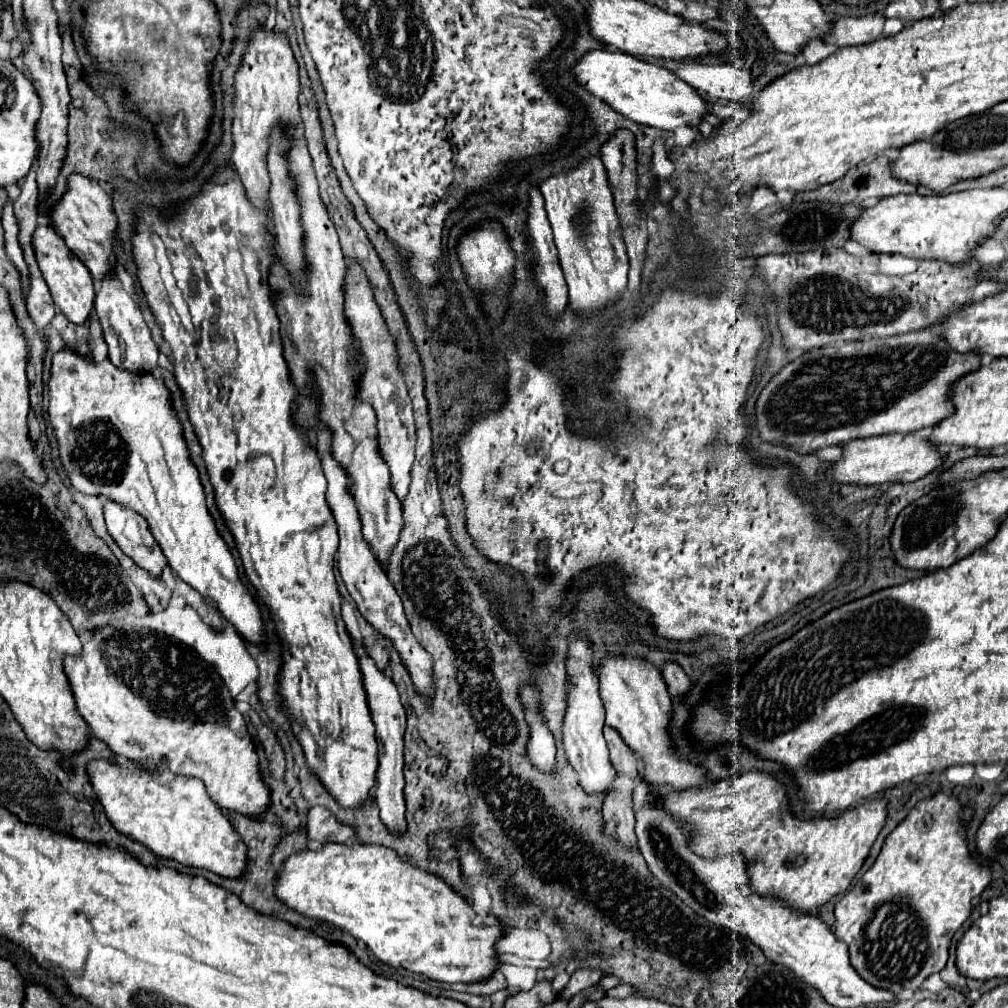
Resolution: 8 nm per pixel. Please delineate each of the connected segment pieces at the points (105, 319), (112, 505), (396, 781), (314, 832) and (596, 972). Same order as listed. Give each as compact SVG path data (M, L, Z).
M117 273L105 277L97 287L95 297L95 311L99 317L99 323L103 327L103 339L109 347L109 361L123 371L141 375L141 373L153 373L157 369L157 345L151 339L151 333L143 321L143 313L139 305L131 299L131 295L121 285Z
M107 501L103 505L103 517L107 531L119 545L119 549L141 569L145 569L153 579L159 579L163 569L167 567L167 561L161 549L157 549L157 543L153 543L147 521L139 513L115 501Z
M355 645L361 673L363 673L363 685L367 691L367 703L371 711L371 719L375 723L375 737L379 743L379 767L377 767L377 785L375 785L375 803L381 811L381 821L389 827L391 833L403 833L405 831L405 799L403 799L403 733L405 733L405 709L399 701L399 693L381 673L365 653L361 653L361 645Z
M313 807L307 817L307 839L321 843L353 843L355 829L341 821L327 807Z
M577 969L571 975L571 979L565 985L565 989L561 991L561 999L571 999L575 993L597 985L603 977L605 977L605 973L601 969Z

